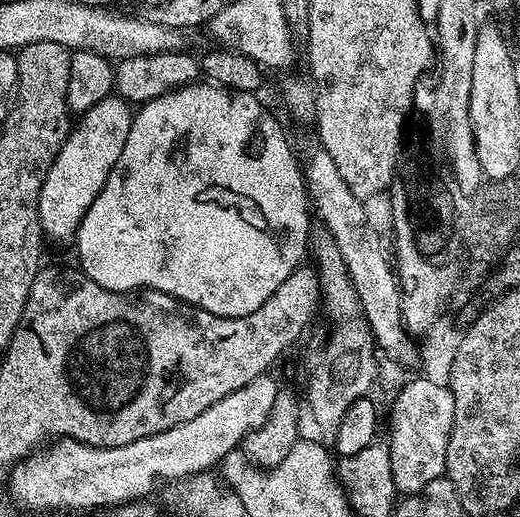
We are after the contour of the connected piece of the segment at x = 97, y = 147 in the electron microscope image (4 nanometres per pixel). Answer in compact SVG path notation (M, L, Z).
M118 94L106 96L93 110L78 117L45 178L45 186L41 186L39 217L48 241L70 241L78 233L85 214L117 166L125 142L129 142L132 119L132 105Z

